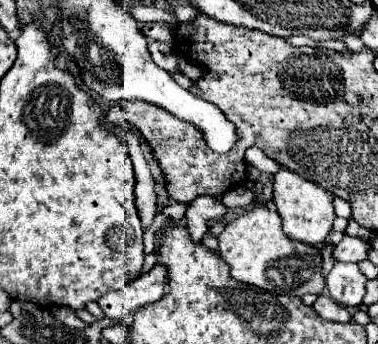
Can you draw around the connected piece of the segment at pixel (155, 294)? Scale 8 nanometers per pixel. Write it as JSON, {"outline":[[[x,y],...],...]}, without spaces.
{"outline":[[[155,265],[151,271],[143,273],[135,281],[129,281],[127,287],[101,295],[97,303],[107,319],[123,323],[137,307],[153,303],[163,295],[165,295],[165,267]]]}

